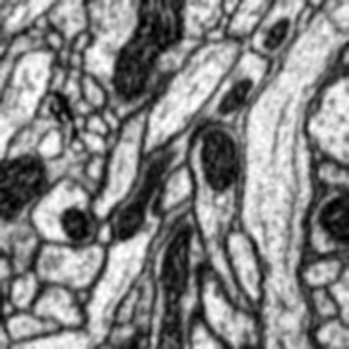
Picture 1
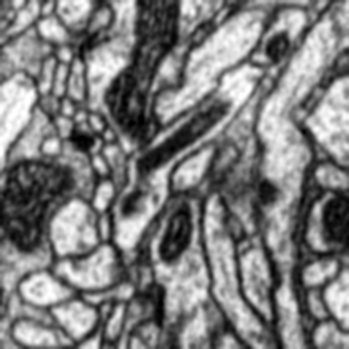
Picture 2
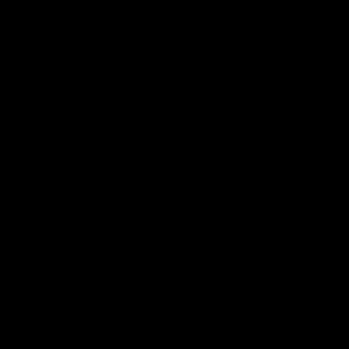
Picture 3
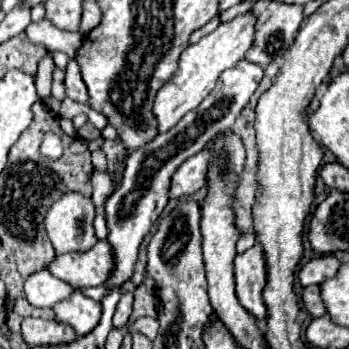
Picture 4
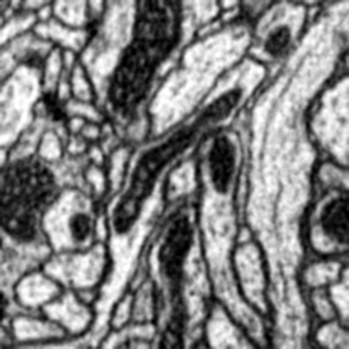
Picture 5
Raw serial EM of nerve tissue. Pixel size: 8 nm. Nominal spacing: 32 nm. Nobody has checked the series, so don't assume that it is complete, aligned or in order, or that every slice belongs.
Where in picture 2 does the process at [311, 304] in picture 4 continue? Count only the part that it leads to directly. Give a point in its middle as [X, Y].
[313, 298]

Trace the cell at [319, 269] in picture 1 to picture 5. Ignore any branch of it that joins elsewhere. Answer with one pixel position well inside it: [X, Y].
[320, 274]

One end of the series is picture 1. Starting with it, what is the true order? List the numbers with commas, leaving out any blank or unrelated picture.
1, 5, 4, 2

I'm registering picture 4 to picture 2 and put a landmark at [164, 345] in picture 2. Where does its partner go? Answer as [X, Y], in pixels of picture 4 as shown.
[164, 342]

